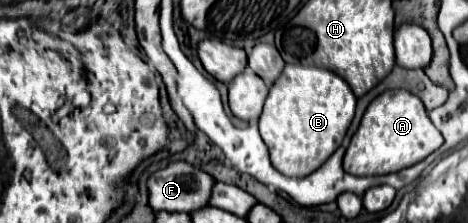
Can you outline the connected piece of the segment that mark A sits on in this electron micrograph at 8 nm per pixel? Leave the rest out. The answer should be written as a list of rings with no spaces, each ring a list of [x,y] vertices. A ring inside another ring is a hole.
[[[387,90],[365,110],[363,120],[347,146],[343,168],[353,176],[393,174],[425,160],[441,144],[443,136],[431,124],[423,102],[405,90]]]

